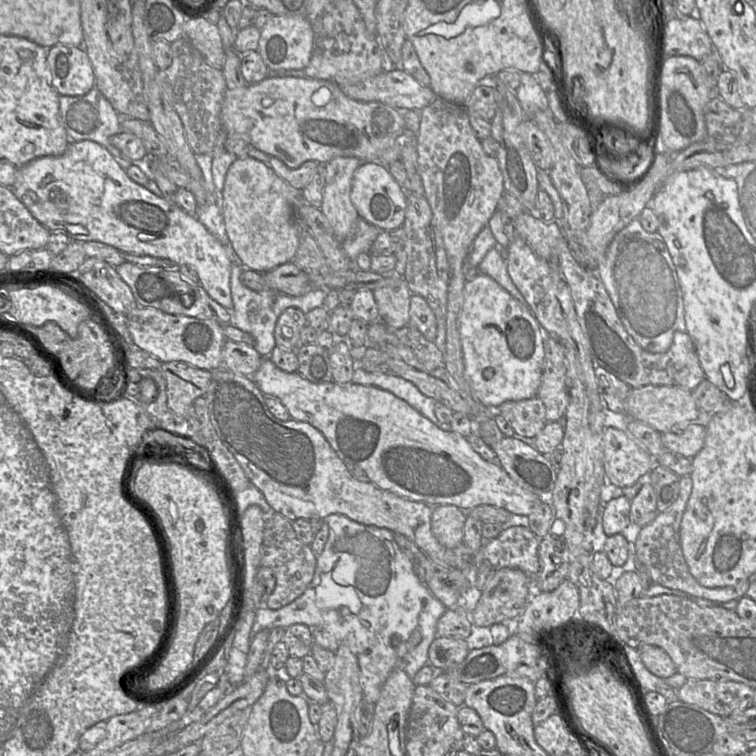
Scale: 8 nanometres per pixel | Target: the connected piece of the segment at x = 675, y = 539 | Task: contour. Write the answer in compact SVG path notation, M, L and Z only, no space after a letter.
M685 475L680 477L679 495L676 501L667 510L659 512L651 523L639 529L633 544L636 557L647 568L656 584L713 601L727 602L734 599L739 600L746 594L749 588L749 578L732 586L709 588L699 584L688 569L680 543L680 524L691 491L691 476Z

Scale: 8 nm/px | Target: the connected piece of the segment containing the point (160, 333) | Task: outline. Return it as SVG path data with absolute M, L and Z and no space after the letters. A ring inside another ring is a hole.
M138 304L127 314L127 319L134 345L162 363L184 362L204 370L223 366L222 349L226 338L223 325L214 320L167 314Z

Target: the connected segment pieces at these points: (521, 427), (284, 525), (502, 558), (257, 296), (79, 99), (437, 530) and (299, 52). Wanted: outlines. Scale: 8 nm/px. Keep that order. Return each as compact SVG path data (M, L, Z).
M537 396L504 402L498 407L498 411L516 435L526 438L535 438L547 423L545 407Z
M278 512L266 517L260 554L260 567L269 567L275 575L275 588L268 597L266 607L280 609L301 596L312 581L317 558L309 545L301 542L292 527L292 521Z
M506 527L496 538L484 542L479 552L473 556L474 563L478 569L478 563L487 560L495 570L519 569L533 579L539 572L539 541L528 527Z
M232 264L231 268L231 296L233 308L231 310L230 325L250 334L254 338L253 347L262 357L269 357L273 349L277 346L275 342L274 330L279 316L287 308L297 308L304 314L315 308L323 307L324 300L331 289L316 289L311 287L301 296L289 296L273 290L256 292L246 287L241 281L243 265Z
M96 85L83 96L60 95L59 110L63 126L70 141L94 141L103 146L114 158L127 159L110 142L110 138L120 132L120 115L114 110L111 103L103 96Z
M454 505L432 507L431 529L438 542L446 548L463 544L467 512Z
M272 16L260 31L258 53L270 70L304 70L314 50L315 35L306 16Z

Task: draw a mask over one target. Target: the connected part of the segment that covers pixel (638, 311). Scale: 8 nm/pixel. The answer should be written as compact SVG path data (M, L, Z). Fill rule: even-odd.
M638 218L621 229L596 268L628 334L644 350L664 353L676 331L686 332L683 292L675 264L662 236L647 232Z

